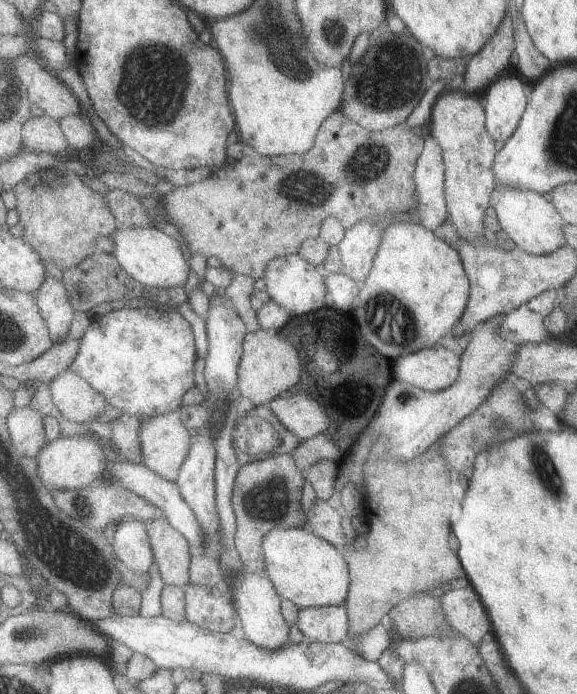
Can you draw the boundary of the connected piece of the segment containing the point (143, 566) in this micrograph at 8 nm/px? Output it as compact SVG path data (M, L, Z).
M123 520L117 530L115 550L121 564L133 572L147 572L153 566L153 548L149 540L149 528L143 520Z

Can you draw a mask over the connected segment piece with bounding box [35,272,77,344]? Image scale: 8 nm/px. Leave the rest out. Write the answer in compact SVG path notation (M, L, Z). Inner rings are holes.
M49 272L47 282L37 292L35 298L43 318L49 324L53 344L63 344L63 338L67 338L77 314L69 298L67 284L63 282L63 278L57 278L55 274Z

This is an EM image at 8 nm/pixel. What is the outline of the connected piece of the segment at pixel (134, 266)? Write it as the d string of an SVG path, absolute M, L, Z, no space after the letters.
M123 226L119 232L113 234L117 242L115 258L119 264L129 272L137 282L149 286L149 288L185 288L191 276L191 266L183 254L183 246L175 236L169 236L157 228L135 228L135 226Z

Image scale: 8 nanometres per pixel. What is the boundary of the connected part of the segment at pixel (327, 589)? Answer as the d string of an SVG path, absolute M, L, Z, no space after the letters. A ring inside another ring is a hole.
M309 528L271 530L265 536L265 562L267 576L273 580L279 596L293 602L299 610L343 606L351 596L351 566L343 554L331 542L319 538Z

